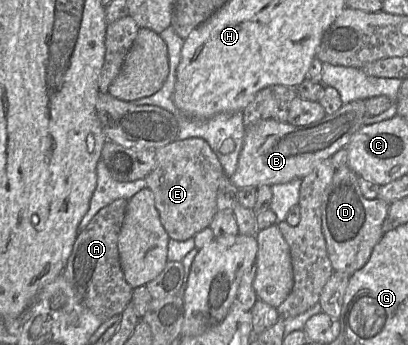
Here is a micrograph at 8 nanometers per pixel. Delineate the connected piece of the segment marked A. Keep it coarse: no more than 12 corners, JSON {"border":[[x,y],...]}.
{"border":[[128,200],[79,232],[62,274],[102,321],[134,290],[118,250]]}

